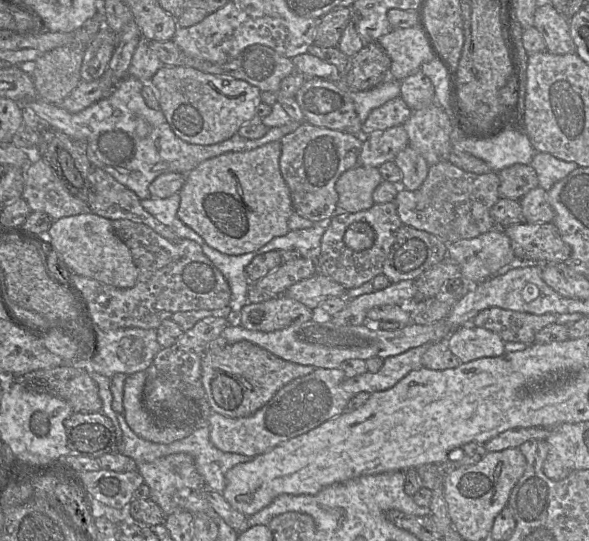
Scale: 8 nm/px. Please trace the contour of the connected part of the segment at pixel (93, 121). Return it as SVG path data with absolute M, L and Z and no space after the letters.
M127 76L117 84L109 95L77 113L71 113L41 97L32 101L29 106L41 119L46 121L42 122L44 128L51 125L74 140L85 141L86 154L92 166L109 173L116 181L132 190L140 200L151 198L149 185L163 174L178 173L186 176L201 163L225 153L249 151L273 141L280 141L285 135L294 132L300 125L297 122L290 122L283 126L269 128L268 132L259 139L245 139L236 133L231 138L214 145L190 144L174 134L160 109L151 109L146 105L142 96L143 86L144 83L140 80Z

